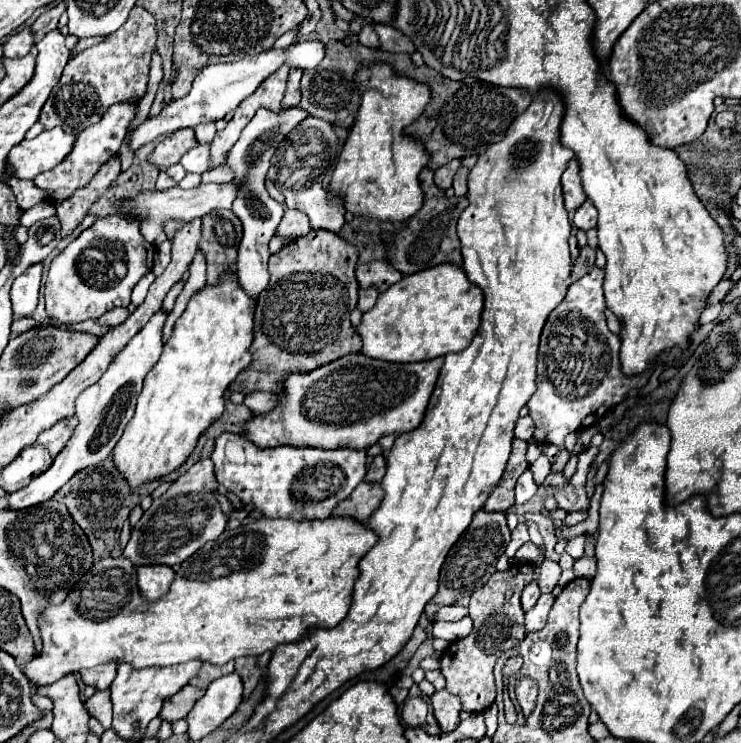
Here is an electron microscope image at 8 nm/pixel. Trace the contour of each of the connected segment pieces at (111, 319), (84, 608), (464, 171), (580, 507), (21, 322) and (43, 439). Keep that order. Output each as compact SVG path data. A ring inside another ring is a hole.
M115 307L115 309L107 311L105 315L101 315L97 321L99 321L99 325L119 325L119 323L123 323L127 317L129 317L129 311L127 311L127 309Z
M353 517L243 521L233 529L225 529L219 539L205 543L203 549L191 555L191 559L179 567L169 593L155 603L141 599L135 567L129 559L101 559L79 579L63 603L43 611L39 623L43 651L23 667L23 673L33 685L47 685L67 673L77 673L111 659L127 661L135 669L177 665L191 659L225 665L237 657L257 657L265 651L273 651L281 643L303 639L317 627L335 627L347 615L353 587L359 579L359 561L377 539L373 529Z
M461 167L461 169L455 173L453 189L455 189L455 195L457 195L457 197L467 195L467 175L469 175L469 169L467 169L467 167Z
M589 447L589 449L585 449L581 453L579 465L577 465L577 473L573 475L573 479L569 481L565 491L555 495L559 508L567 511L587 511L589 509L591 501L589 501L587 491L585 491L585 481L587 481L587 471L589 471L591 461L593 461L595 455L597 455L595 447Z
M31 317L29 319L15 319L11 325L11 335L16 336L17 333L23 333L35 325L39 325L39 323L35 323L35 319L31 319Z
M75 415L67 417L67 419L61 419L59 423L55 423L53 427L49 427L47 431L43 431L37 437L37 443L43 445L43 447L47 447L49 453L55 457L65 447L65 443L69 441L75 425L77 425L77 417Z

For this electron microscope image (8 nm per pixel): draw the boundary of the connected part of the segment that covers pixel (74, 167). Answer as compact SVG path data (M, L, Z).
M123 101L123 103L115 103L111 105L105 115L99 119L97 125L89 125L83 133L79 133L75 147L71 151L71 155L67 155L67 159L59 165L55 165L51 171L45 171L41 175L35 177L35 185L43 187L47 191L53 191L53 199L61 203L61 199L71 197L71 193L79 187L85 187L91 179L91 175L95 175L95 171L105 163L107 157L115 155L123 143L123 137L127 135L127 129L131 125L131 121L137 115L137 103L133 101Z

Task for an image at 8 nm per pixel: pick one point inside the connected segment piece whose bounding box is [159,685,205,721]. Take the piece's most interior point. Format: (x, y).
(177, 706)

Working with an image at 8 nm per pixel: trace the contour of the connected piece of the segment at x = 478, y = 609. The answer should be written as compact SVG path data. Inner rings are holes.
M513 563L507 571L497 571L493 577L471 595L469 601L469 617L473 619L473 631L451 643L447 651L441 655L441 673L447 679L447 691L461 699L461 709L469 713L481 713L487 709L495 697L495 675L493 667L509 649L519 647L525 639L525 625L523 625L523 609L521 609L521 591L533 579L533 565L527 563Z

